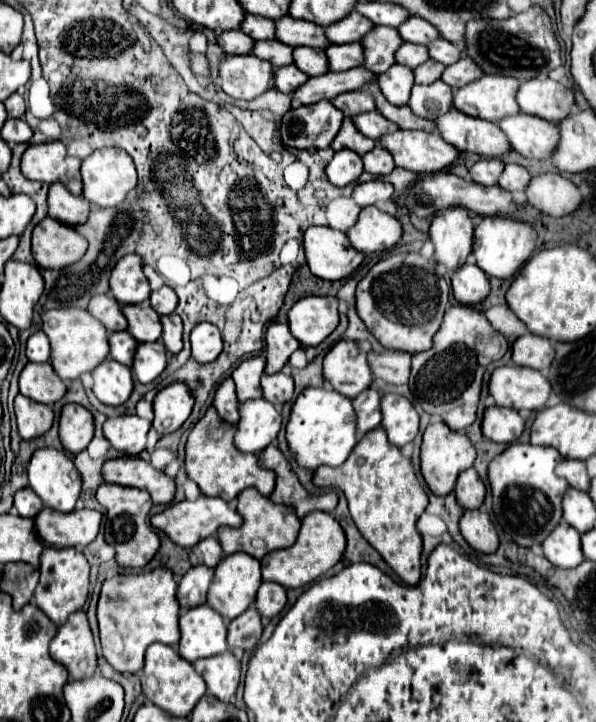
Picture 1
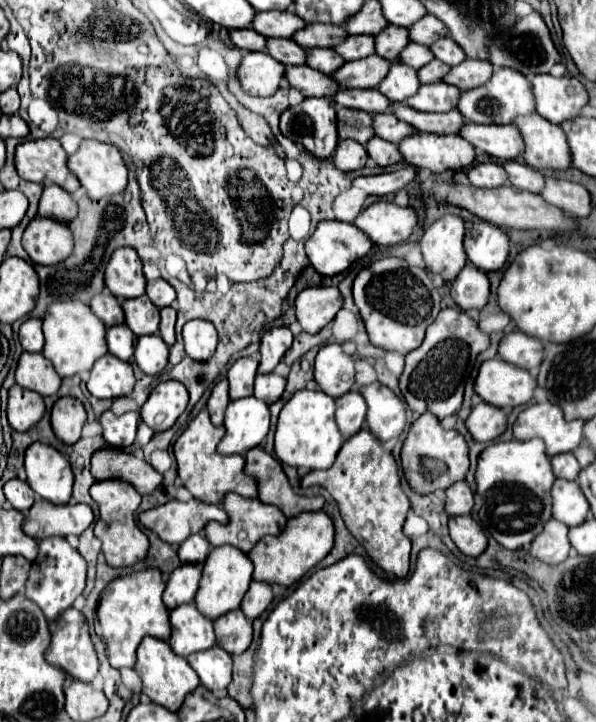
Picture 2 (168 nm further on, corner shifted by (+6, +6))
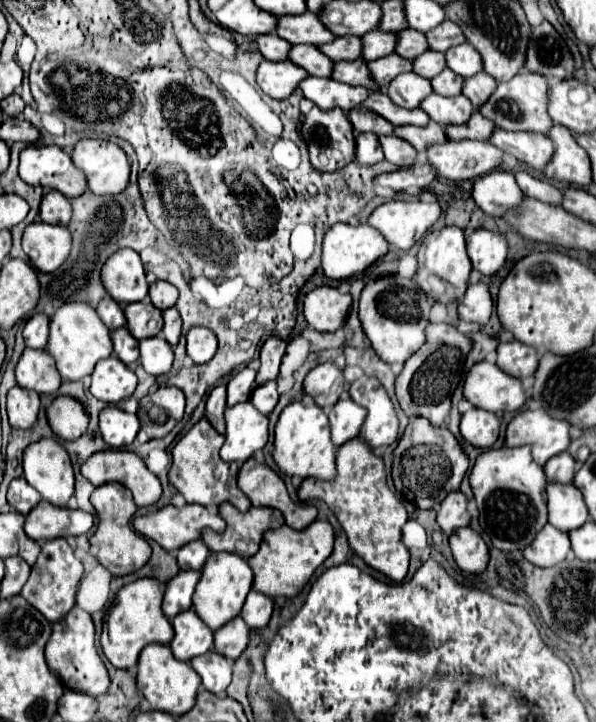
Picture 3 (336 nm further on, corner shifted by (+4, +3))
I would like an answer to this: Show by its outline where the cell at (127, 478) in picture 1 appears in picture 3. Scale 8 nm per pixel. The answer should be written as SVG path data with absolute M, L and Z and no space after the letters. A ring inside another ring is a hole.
M106 449L106 451L100 451L100 453L94 453L84 465L82 465L82 475L94 485L104 485L104 483L110 483L110 481L118 481L122 483L124 487L128 487L134 495L134 503L138 507L146 507L146 505L152 505L160 499L162 495L162 485L160 485L160 479L148 471L148 467L144 465L144 461L134 455L132 451L124 451L124 449Z

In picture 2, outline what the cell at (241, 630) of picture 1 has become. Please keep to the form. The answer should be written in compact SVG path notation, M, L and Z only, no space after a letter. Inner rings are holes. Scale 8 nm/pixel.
M232 610L220 616L216 622L216 644L228 654L242 654L252 642L252 624L242 610Z

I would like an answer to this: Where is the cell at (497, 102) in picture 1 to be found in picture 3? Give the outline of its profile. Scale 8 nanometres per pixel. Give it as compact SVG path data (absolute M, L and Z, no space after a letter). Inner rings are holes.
M524 71L524 73L514 75L510 81L500 83L498 89L490 95L490 99L482 107L478 107L476 111L482 113L486 119L494 121L496 127L500 127L500 129L510 129L510 131L520 129L520 131L544 133L552 125L552 119L550 119L550 115L546 111L546 101L548 101L546 77L542 77L538 73ZM500 103L502 103L502 107L500 107Z

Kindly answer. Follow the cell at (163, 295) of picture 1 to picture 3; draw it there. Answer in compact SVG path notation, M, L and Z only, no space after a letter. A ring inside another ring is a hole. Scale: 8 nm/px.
M154 281L150 285L150 299L152 303L158 307L158 309L168 309L168 307L174 307L176 301L178 301L178 289L168 283L168 281Z

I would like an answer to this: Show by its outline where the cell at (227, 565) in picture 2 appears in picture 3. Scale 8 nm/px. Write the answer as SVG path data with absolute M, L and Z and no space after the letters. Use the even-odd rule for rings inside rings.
M210 553L210 559L206 559L202 577L196 585L196 593L192 599L192 607L196 611L198 605L198 615L204 619L204 623L216 631L236 615L240 615L240 609L244 605L244 599L252 587L252 569L246 563L244 557L234 555L234 553Z

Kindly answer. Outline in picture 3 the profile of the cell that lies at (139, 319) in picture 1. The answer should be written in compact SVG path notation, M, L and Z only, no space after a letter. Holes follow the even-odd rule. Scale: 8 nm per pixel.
M148 297L138 303L128 303L124 307L124 315L130 333L138 341L154 337L162 331L162 311L156 309Z

